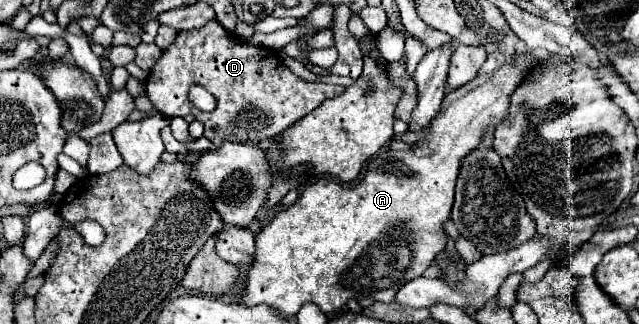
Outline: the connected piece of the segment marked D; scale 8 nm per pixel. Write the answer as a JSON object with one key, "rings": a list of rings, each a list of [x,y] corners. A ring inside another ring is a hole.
{"rings":[[[215,20],[207,22],[201,30],[181,30],[175,42],[163,50],[163,56],[149,70],[145,88],[149,100],[165,118],[193,114],[199,122],[203,122],[205,138],[209,138],[215,146],[221,146],[223,140],[259,144],[275,138],[287,126],[321,106],[323,100],[345,90],[343,86],[297,78],[285,66],[277,50],[251,46],[221,28]],[[193,84],[205,86],[205,90],[215,96],[217,108],[213,112],[201,112],[191,104],[189,86]]]}

